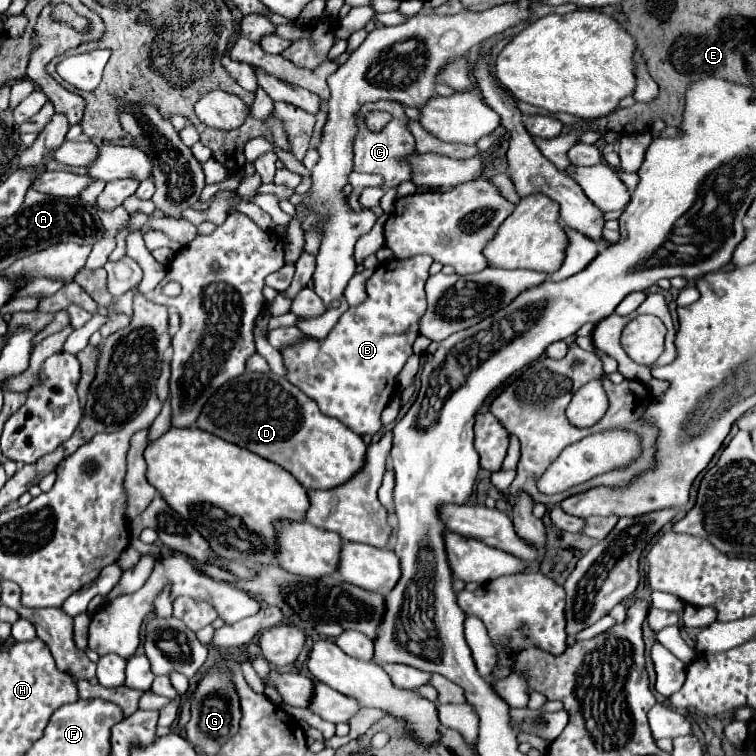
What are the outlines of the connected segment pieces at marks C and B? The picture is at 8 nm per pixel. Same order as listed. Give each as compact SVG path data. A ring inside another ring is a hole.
M386 100L370 102L370 104L364 104L360 108L358 116L360 116L358 118L358 134L356 134L356 140L354 140L354 172L366 172L366 174L382 176L382 188L384 190L394 188L404 180L410 180L410 166L404 162L404 156L414 152L414 138L406 128L406 114L404 114L402 104L386 102ZM376 110L384 110L384 112L390 112L394 116L378 132L374 132L366 126L366 114L376 112Z
M418 254L406 260L394 258L380 264L374 270L372 278L366 282L366 302L348 308L326 340L316 342L312 338L306 338L304 342L282 350L284 362L288 366L288 382L298 386L312 400L316 400L322 414L340 420L356 434L376 434L382 428L380 414L396 394L396 376L404 368L406 360L412 356L412 344L418 336L418 320L426 310L424 284L430 276L428 270L432 262L434 260L430 260L430 256Z

